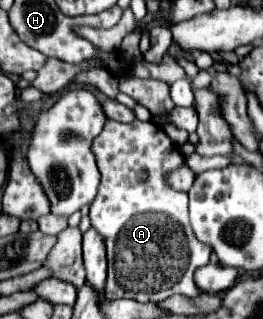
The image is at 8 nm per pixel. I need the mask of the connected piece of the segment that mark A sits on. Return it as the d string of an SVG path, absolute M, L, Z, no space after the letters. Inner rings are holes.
M109 119L103 131L93 139L91 149L93 149L93 155L97 159L97 167L101 173L101 185L89 209L89 217L91 217L93 229L101 235L105 249L107 249L109 275L107 275L107 285L105 285L105 297L113 297L113 299L129 297L139 303L157 303L177 293L187 295L187 297L199 297L201 289L205 289L205 293L221 293L235 283L239 271L233 267L225 267L221 263L209 263L211 247L201 243L195 237L191 223L189 223L187 193L175 191L167 183L167 175L179 169L185 163L185 157L181 149L165 135L165 131L157 123L153 121L119 123L119 121Z

